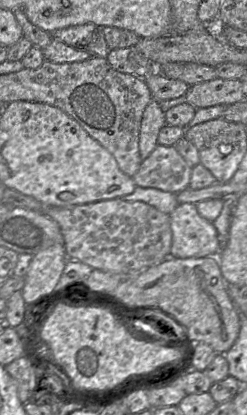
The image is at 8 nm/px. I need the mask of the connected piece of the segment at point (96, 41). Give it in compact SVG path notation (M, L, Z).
M93 23L70 26L51 34L52 37L70 46L88 51L92 56L107 57L110 50L104 37L103 27Z

